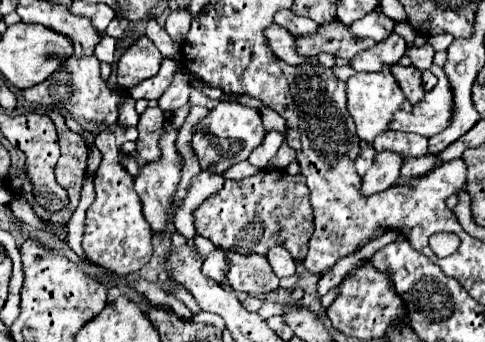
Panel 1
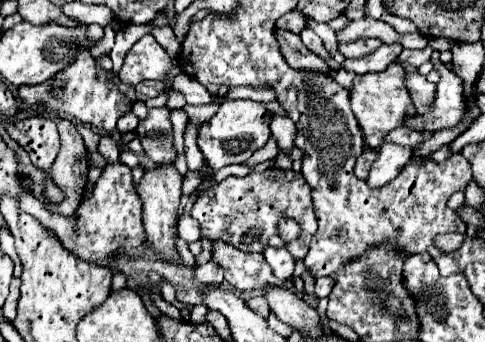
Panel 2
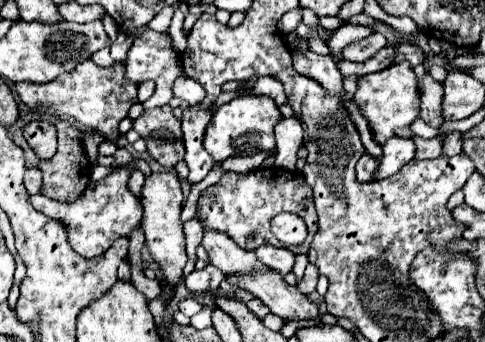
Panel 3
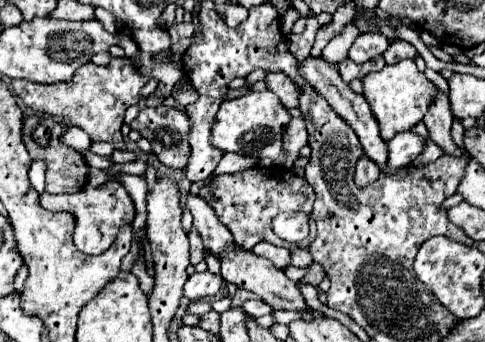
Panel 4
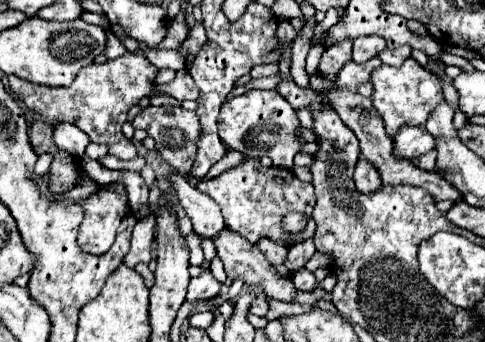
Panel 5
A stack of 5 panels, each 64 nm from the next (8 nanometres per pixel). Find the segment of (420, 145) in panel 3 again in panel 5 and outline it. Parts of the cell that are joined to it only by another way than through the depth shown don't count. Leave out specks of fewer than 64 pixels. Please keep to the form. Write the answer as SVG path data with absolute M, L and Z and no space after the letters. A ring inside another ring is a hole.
M436 150L426 152L424 156L418 156L416 160L412 160L412 164L414 164L416 168L422 168L422 170L432 172L432 170L434 170L434 166L436 166Z

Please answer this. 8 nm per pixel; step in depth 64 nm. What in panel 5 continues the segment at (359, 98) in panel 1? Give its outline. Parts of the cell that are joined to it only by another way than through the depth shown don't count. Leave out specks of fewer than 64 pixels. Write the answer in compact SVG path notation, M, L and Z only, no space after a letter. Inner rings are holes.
M408 58L398 68L382 64L376 72L372 72L370 84L374 88L372 104L380 112L388 136L394 136L400 130L400 126L424 124L426 118L430 116L430 112L436 108L436 104L444 98L438 76L432 72L426 72L414 58Z

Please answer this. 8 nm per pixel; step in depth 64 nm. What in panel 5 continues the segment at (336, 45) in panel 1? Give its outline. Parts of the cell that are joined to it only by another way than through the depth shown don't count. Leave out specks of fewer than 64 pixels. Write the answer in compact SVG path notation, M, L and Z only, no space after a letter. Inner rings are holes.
M360 36L354 40L352 48L352 60L356 64L364 64L370 58L378 56L386 48L386 40L382 36Z

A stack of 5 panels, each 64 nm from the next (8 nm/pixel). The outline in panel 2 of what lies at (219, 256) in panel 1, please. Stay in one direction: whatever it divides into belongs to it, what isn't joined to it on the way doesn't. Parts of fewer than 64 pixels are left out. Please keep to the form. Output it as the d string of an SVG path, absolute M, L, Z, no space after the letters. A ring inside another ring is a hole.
M208 260L206 264L194 268L192 280L194 280L196 284L200 284L200 286L220 284L220 282L224 280L224 272L220 272L220 264L216 264L214 260Z

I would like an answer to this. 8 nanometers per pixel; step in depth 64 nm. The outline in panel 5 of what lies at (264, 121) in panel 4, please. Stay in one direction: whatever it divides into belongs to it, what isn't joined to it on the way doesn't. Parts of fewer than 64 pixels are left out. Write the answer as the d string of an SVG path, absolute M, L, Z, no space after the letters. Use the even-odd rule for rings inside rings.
M250 90L222 104L218 136L226 148L238 150L248 158L268 156L274 166L292 168L292 158L302 148L302 142L296 136L298 124L296 110L292 110L292 106L276 90Z

